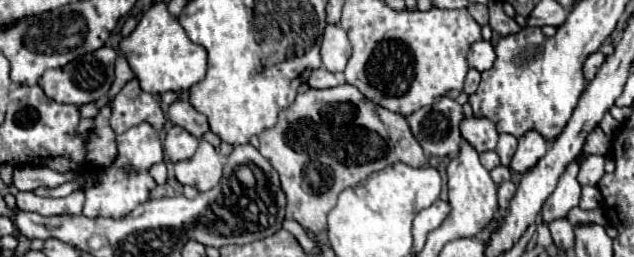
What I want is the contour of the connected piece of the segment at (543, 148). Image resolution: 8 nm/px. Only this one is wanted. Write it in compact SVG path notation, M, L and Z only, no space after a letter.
M529 131L519 139L519 147L509 163L509 169L517 171L517 173L527 173L531 171L539 159L547 153L549 143L537 133L537 131Z

